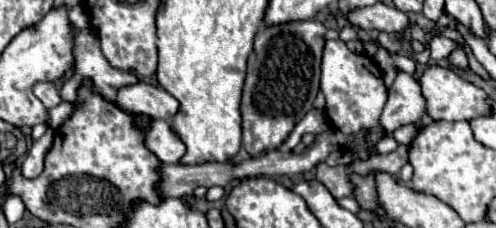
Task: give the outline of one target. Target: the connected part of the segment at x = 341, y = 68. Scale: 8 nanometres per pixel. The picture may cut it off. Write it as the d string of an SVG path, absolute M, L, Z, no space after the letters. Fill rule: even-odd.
M327 40L321 62L320 90L327 100L325 114L333 128L343 134L357 134L361 130L369 134L383 132L379 118L387 100L387 90L379 66L371 62L369 56L353 54L343 40Z

